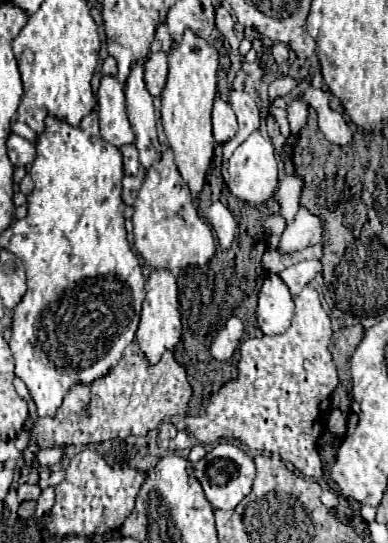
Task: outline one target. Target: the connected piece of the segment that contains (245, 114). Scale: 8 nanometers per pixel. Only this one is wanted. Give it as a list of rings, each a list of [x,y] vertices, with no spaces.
[[[231,89],[229,105],[239,119],[239,131],[237,131],[235,139],[231,139],[223,145],[223,161],[227,161],[231,157],[231,153],[237,149],[237,145],[241,145],[253,131],[259,129],[259,107],[257,107],[255,99],[251,99],[245,91]]]

